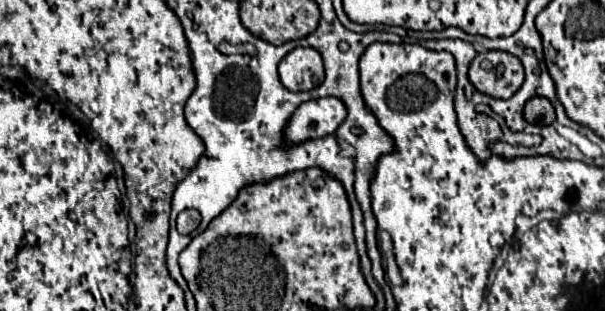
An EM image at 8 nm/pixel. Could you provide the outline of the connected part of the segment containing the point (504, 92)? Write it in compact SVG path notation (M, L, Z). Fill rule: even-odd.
M485 51L473 59L469 81L489 97L509 99L523 83L523 65L507 51Z

